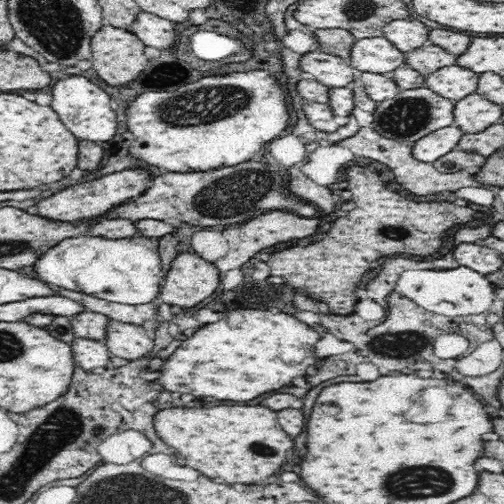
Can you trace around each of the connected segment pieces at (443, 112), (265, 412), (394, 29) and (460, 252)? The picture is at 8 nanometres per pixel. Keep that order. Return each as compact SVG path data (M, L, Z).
M425 86L422 88L401 90L396 95L396 98L377 103L373 112L374 121L372 127L378 134L386 138L398 141L400 144L405 144L406 146L413 146L423 136L439 128L452 125L454 122L454 105L453 101L437 95L433 90Z
M214 406L214 408L167 408L153 416L153 425L158 436L186 459L186 466L213 481L226 484L254 485L265 483L286 460L286 452L292 448L290 436L280 428L276 412L264 406Z
M414 18L393 20L384 26L383 37L403 53L407 53L428 43L429 29Z
M460 244L452 253L459 265L484 276L500 270L503 263L501 253L482 244Z

